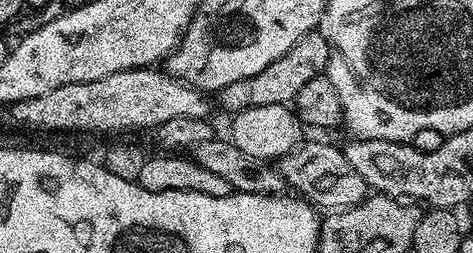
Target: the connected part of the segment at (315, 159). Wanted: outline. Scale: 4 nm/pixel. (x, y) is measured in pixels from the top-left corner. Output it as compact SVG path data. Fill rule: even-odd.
M302 141L294 150L276 159L275 167L290 191L296 192L314 207L322 211L325 209L325 212L350 210L367 196L363 176L359 176L359 172L351 168L340 145L337 147L329 142Z

